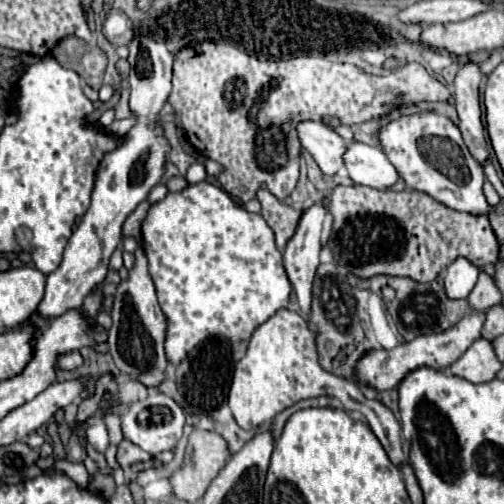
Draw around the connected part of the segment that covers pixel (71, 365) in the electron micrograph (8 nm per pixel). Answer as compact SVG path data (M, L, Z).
M76 349L71 353L60 355L60 358L57 359L57 369L59 371L75 371L81 365L83 365L83 357Z

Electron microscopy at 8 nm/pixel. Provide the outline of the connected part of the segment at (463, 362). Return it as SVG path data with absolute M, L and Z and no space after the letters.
M477 339L451 367L453 375L459 375L471 383L493 381L499 373L501 363L487 339Z

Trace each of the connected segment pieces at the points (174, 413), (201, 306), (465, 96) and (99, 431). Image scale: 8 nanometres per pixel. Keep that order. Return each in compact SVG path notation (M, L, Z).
M151 391L147 399L129 405L127 415L121 417L121 427L123 427L123 435L129 441L133 441L135 445L139 445L143 451L151 455L159 455L161 451L173 449L181 439L185 427L185 415L183 409L171 397L167 397L161 391Z
M197 183L197 185L189 185L187 189L183 189L181 193L169 193L163 201L159 203L153 203L145 221L143 221L143 249L145 249L145 255L149 259L149 275L155 283L155 289L157 289L157 297L159 297L159 305L169 321L169 329L167 329L167 341L165 341L165 351L167 351L167 357L173 365L179 365L187 355L189 351L205 341L207 337L215 337L215 335L223 335L227 337L229 341L241 341L241 339L249 339L253 335L253 331L257 329L257 325L263 325L269 317L273 317L273 313L277 313L279 309L287 307L289 305L289 295L291 295L291 285L289 285L289 279L287 279L287 273L283 269L283 257L281 253L277 251L275 247L275 237L273 237L273 231L271 227L265 223L265 219L257 213L249 213L243 205L235 203L221 187L213 185L213 183Z
M475 63L459 67L455 77L455 107L459 115L459 131L471 155L477 163L485 165L489 159L489 149L485 141L485 127L481 121L481 101L479 101L479 83L483 75Z
M93 417L87 421L87 439L93 445L95 451L105 453L107 445L109 445L109 437L107 437L107 429L103 423L103 417Z

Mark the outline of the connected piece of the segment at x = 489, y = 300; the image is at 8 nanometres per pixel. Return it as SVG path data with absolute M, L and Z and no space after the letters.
M481 271L479 273L479 281L477 281L475 289L471 291L471 295L467 297L467 301L469 301L469 305L471 305L473 311L487 313L493 305L501 303L501 293L495 287L495 281Z

